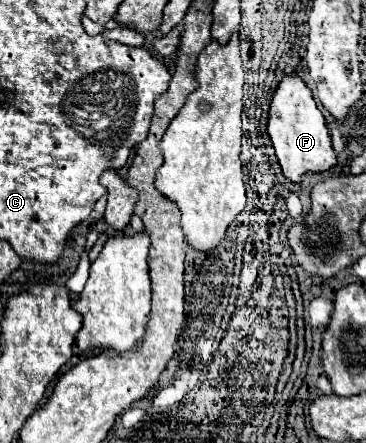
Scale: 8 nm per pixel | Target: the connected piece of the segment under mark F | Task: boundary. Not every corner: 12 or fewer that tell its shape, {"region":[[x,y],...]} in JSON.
{"region":[[284,76],[268,134],[282,174],[300,182],[336,166],[312,92]]}

